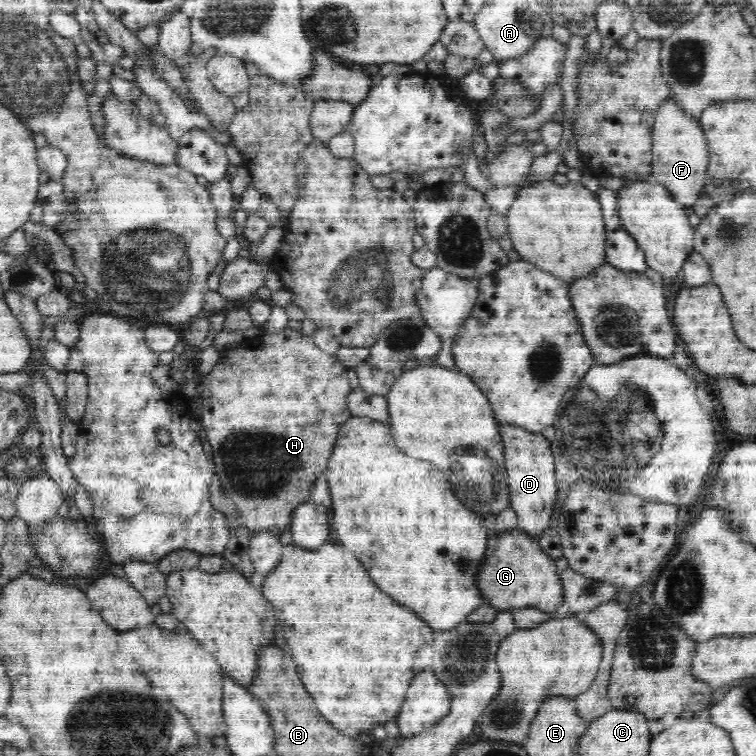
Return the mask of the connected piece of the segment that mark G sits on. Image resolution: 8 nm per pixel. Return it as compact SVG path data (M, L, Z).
M520 530L504 532L498 538L488 540L486 560L478 572L478 588L484 600L499 611L519 608L537 608L542 612L564 609L562 581L556 560L550 558L538 543L538 537Z

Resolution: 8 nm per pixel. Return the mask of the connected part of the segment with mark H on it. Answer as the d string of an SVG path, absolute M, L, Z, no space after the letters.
M286 327L278 332L255 332L253 335L246 336L242 346L228 348L225 352L220 353L217 363L202 380L202 386L204 387L201 396L203 398L203 412L199 420L202 428L206 430L206 440L208 440L210 448L212 448L212 452L214 452L212 462L216 466L216 476L222 482L224 494L236 506L236 510L241 516L241 525L248 529L251 534L268 531L278 537L279 534L284 532L284 528L290 525L292 512L296 510L296 507L309 501L312 484L316 482L316 478L320 474L324 474L327 470L328 460L330 460L332 448L336 446L340 426L351 417L347 405L347 396L353 389L348 382L347 369L343 363L338 361L337 355L320 350L312 336L307 336L302 331L295 331Z

